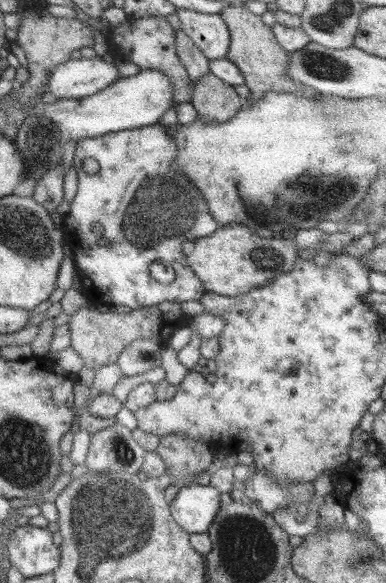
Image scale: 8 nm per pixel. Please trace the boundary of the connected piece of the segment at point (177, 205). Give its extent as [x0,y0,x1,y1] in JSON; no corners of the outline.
[61,123,220,310]

